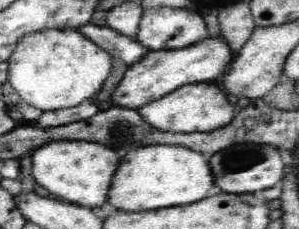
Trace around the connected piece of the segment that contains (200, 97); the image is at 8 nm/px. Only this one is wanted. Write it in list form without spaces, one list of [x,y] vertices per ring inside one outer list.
[[[214,81],[180,86],[161,99],[137,108],[138,116],[155,129],[178,133],[200,133],[227,126],[236,115],[235,107],[227,100],[224,88]]]

